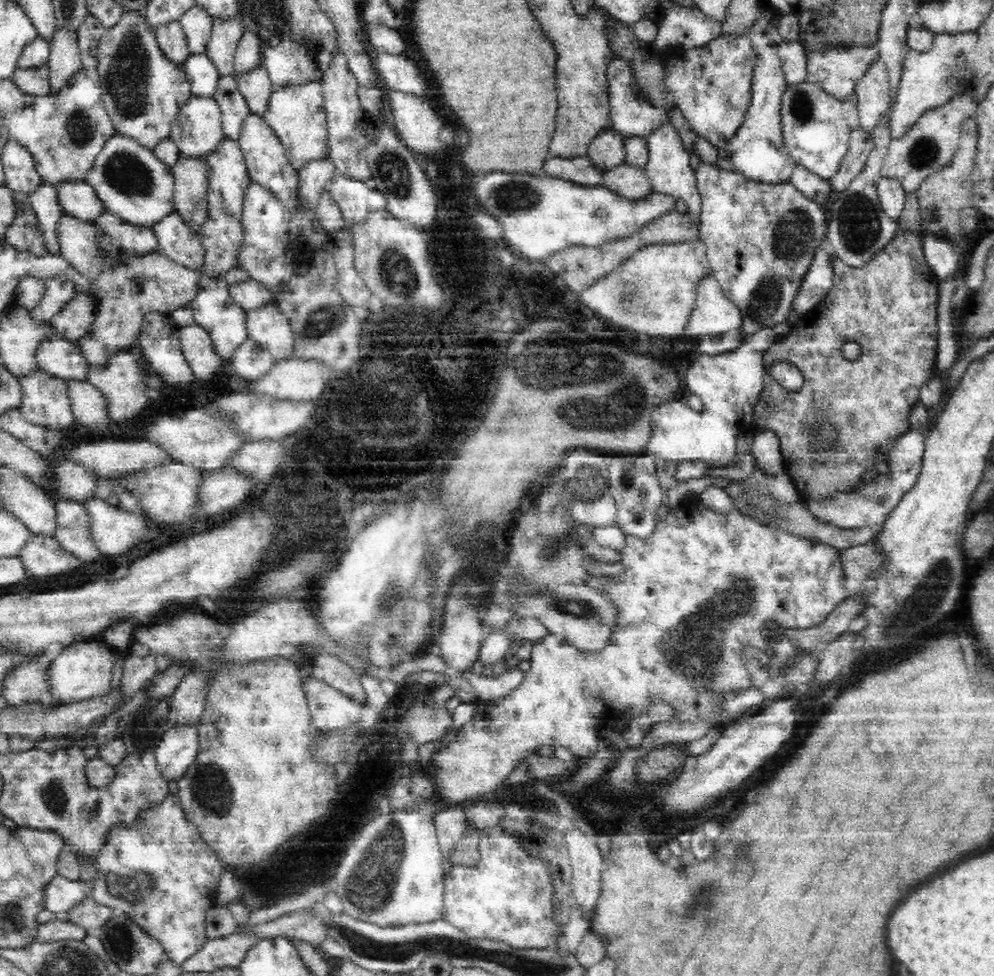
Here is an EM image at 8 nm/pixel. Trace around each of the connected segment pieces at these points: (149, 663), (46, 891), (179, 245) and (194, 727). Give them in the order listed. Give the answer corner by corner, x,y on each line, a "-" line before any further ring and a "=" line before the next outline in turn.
150,650
146,656
127,656
125,660
123,682
125,688
138,690
160,671
158,657
160,652
=
60,873
54,875
40,888
41,909
47,912
68,911
68,908
75,906
74,902
80,902
83,898
82,885
=
171,211
150,224
156,237
157,251
186,267
200,269
205,262
206,252
198,236
190,232
178,213
=
201,717
199,722
188,722
188,724
173,721
173,725
163,733
159,744
154,748
156,759
158,759
158,767
168,781
180,777
197,758
200,750
202,722
204,722
204,717

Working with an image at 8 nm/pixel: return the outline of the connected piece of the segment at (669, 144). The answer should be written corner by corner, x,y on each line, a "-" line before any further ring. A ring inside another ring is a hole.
658,120
658,124
652,126
648,134
642,136
646,145
646,162
638,167
644,173
644,181
649,192
668,195
683,199
693,214
698,214
700,209
700,195
695,181
695,174
690,171
689,163
693,158
688,151
682,147
680,135
676,132
674,125
667,120

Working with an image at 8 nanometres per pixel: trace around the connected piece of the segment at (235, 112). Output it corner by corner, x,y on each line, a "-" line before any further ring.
232,76
219,77
214,84
214,92
211,97
216,101
218,111
220,111
222,132
229,139
236,141
240,122
251,110
246,105
244,97
238,92
236,81

